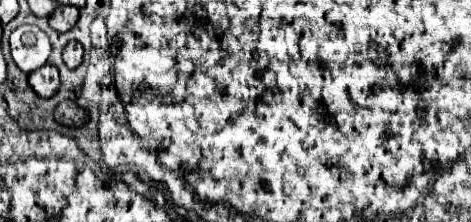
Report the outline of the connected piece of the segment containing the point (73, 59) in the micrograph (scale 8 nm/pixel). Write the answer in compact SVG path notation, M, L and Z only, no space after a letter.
M71 40L71 42L63 48L63 62L65 62L69 68L77 68L77 66L81 64L81 58L83 58L83 46L81 46L81 42Z

